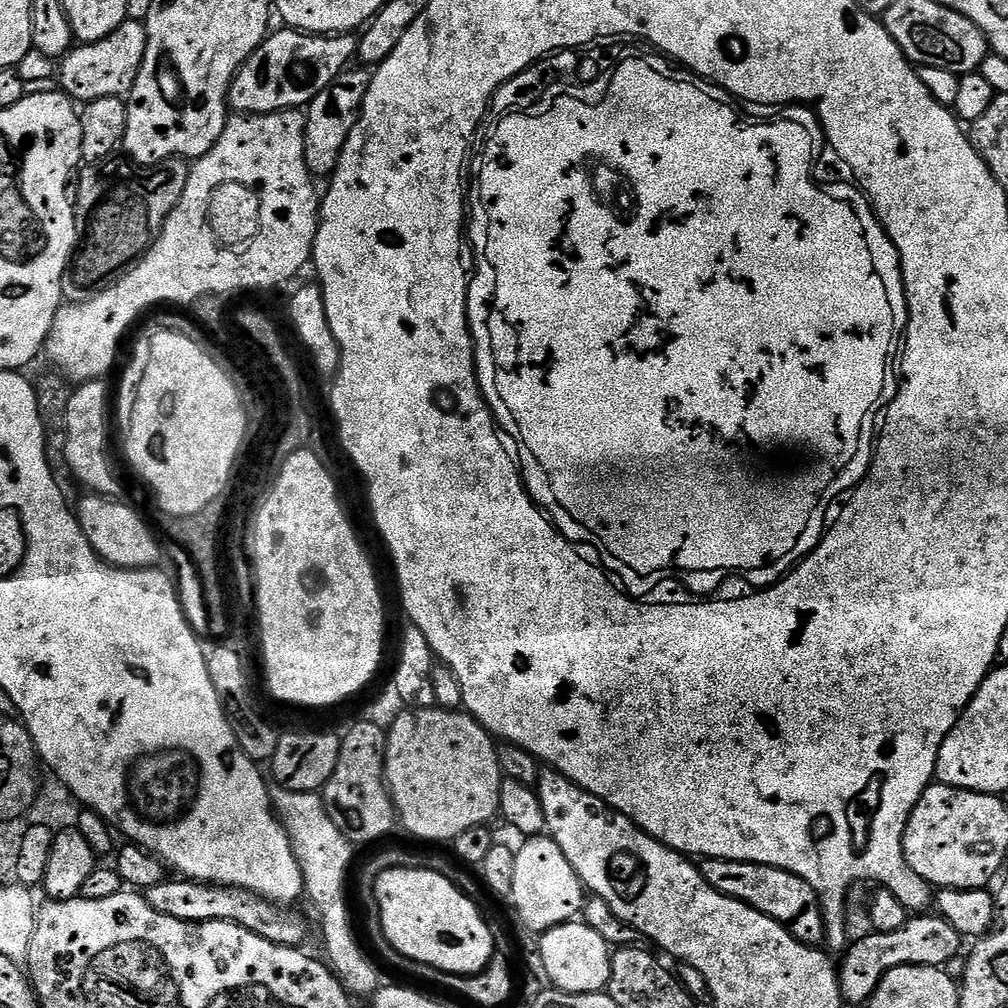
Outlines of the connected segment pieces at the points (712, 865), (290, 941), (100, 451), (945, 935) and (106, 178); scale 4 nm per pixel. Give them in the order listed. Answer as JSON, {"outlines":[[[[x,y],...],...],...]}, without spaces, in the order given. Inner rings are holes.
{"outlines":[[[[705,859],[699,869],[706,882],[714,886],[714,890],[725,892],[727,896],[774,918],[788,927],[790,934],[794,934],[794,938],[798,938],[803,944],[816,946],[823,941],[824,915],[820,912],[820,900],[816,897],[816,891],[801,876],[795,876],[793,872],[781,868],[747,864],[741,860]]],[[[165,878],[158,886],[146,889],[146,899],[150,906],[154,906],[154,910],[158,910],[158,914],[178,918],[187,924],[201,925],[206,920],[229,920],[231,924],[241,924],[246,930],[279,944],[281,948],[303,945],[304,935],[308,932],[303,918],[295,916],[292,910],[238,888],[221,888],[183,878]]],[[[103,379],[90,380],[73,391],[66,410],[66,458],[72,475],[89,493],[112,498],[120,484],[108,457],[108,388],[104,383]]],[[[938,914],[913,915],[902,926],[902,930],[894,930],[890,934],[869,931],[868,936],[861,940],[853,939],[849,943],[842,959],[838,964],[840,978],[840,994],[844,998],[845,1005],[867,1005],[872,999],[878,982],[882,982],[884,975],[898,966],[930,966],[931,968],[943,968],[950,958],[961,955],[960,943],[962,937]]],[[[183,158],[150,165],[120,159],[87,165],[79,173],[80,185],[74,188],[76,222],[82,226],[82,235],[72,254],[64,286],[64,300],[73,304],[87,300],[90,290],[127,269],[151,248],[166,218],[178,206],[182,190],[186,190],[190,164]]]]}

